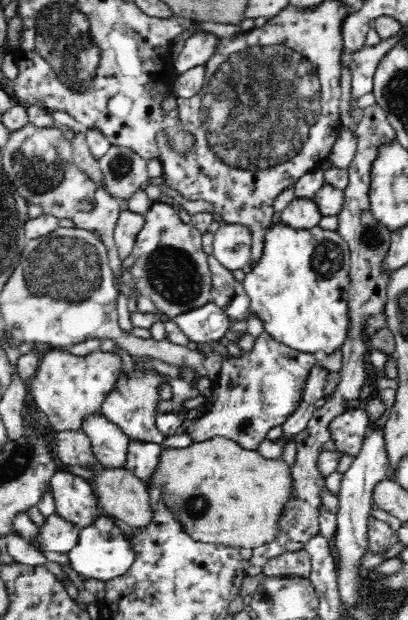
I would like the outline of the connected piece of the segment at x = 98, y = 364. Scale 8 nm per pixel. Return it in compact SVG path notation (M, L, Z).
M60 348L44 353L35 374L27 382L28 395L37 404L54 431L78 430L86 414L99 412L104 396L114 388L115 376L122 364L118 357L100 350L76 357Z

